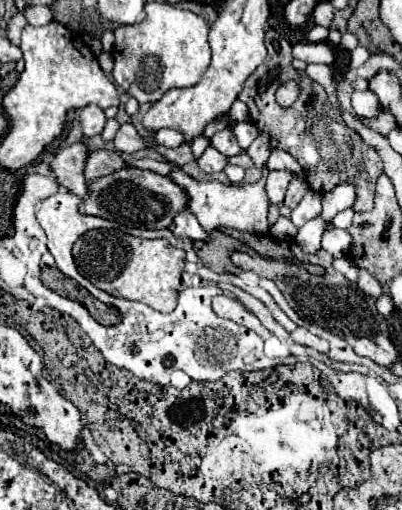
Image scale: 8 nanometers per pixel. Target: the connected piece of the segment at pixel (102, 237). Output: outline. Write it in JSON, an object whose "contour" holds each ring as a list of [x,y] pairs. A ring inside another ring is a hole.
{"contour":[[[90,230],[74,244],[74,262],[78,272],[88,278],[96,288],[126,300],[138,300],[158,312],[172,312],[176,308],[178,292],[182,286],[184,250],[174,248],[168,240],[144,240],[120,232]]]}

